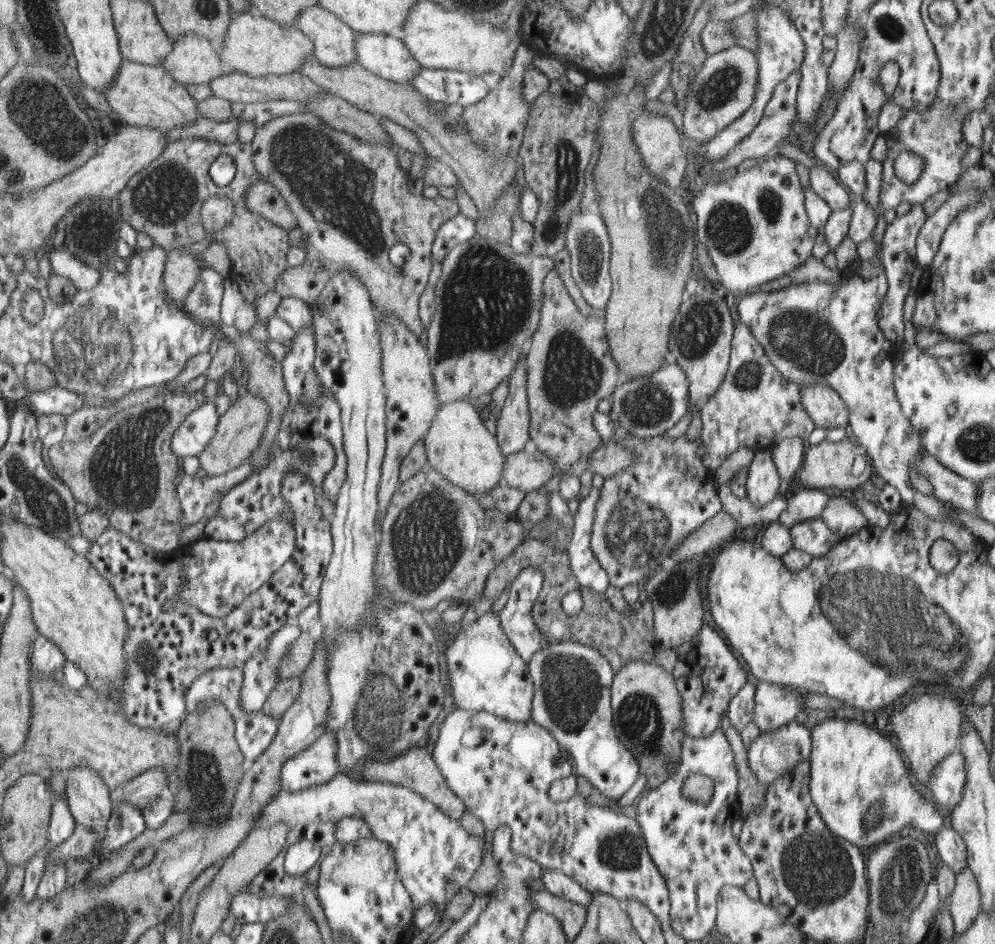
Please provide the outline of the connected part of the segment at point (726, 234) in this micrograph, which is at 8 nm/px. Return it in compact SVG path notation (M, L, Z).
M776 153L766 155L764 159L766 161L747 170L738 166L736 175L726 181L702 185L696 197L690 201L697 219L696 238L704 244L710 260L716 265L719 284L726 286L738 299L748 296L746 290L778 279L804 265L813 256L816 243L818 230L809 223L805 190L800 185L795 161Z

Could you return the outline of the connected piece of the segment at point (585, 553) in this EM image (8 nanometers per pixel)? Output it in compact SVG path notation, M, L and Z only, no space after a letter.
M592 488L586 499L580 499L580 503L574 504L574 525L570 538L572 543L567 547L567 551L571 559L571 569L579 577L580 584L596 592L605 592L609 585L609 576L591 549L594 511L600 489Z

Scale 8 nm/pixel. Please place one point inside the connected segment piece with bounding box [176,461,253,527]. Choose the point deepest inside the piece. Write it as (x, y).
(200, 498)

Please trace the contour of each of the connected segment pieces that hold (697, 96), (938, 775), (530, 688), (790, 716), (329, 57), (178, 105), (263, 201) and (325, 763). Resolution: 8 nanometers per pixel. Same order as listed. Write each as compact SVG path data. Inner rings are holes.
M734 46L707 55L698 74L693 73L689 79L682 132L686 138L701 143L714 139L753 106L759 82L759 58L750 49Z
M959 751L948 754L940 764L936 764L931 773L928 789L934 795L935 803L952 810L962 800L966 786L964 755Z
M487 612L478 617L472 624L464 625L460 629L456 626L456 634L450 635L445 642L445 663L449 687L452 688L452 698L458 709L490 712L505 720L512 720L518 724L532 721L532 707L534 706L535 681L532 680L530 666L519 655L509 636L501 625L499 613Z
M760 681L755 690L752 722L761 732L775 732L795 721L804 708L800 690Z
M320 4L314 5L298 15L295 26L306 33L308 38L311 38L312 44L315 45L312 55L320 64L338 68L357 63L355 29L347 22L342 21L339 16L336 16L336 13L330 12Z
M123 59L115 79L103 94L112 110L128 125L151 126L167 133L172 128L188 125L199 116L199 101L162 64L149 65Z
M258 178L247 191L245 188L245 205L253 214L259 214L284 229L298 227L296 216L284 202L284 197L274 185L263 179Z
M334 732L320 736L312 747L284 763L280 773L280 790L296 792L330 781L339 770L336 768L336 751Z

